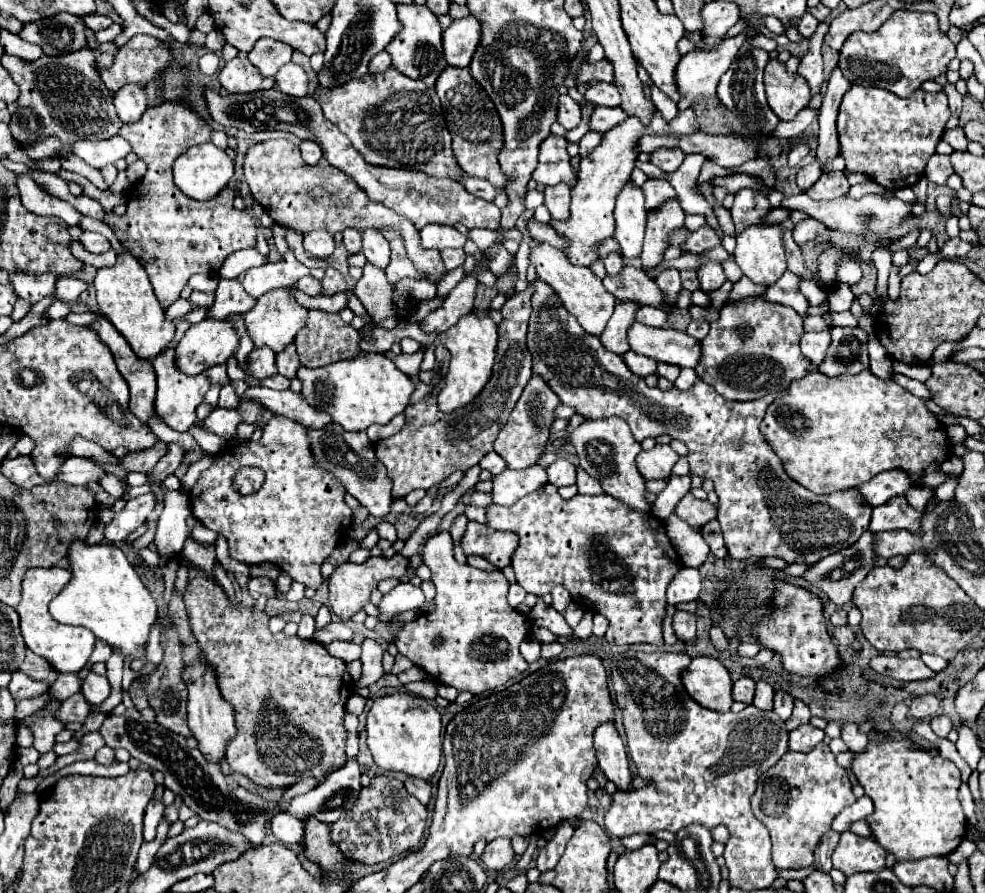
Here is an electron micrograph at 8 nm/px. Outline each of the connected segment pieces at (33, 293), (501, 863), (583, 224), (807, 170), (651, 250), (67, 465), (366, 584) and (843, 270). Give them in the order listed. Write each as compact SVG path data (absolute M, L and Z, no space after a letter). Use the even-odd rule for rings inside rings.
M10 274L10 284L18 292L20 298L30 302L38 302L54 290L56 276L30 276L30 274Z
M498 838L498 840L488 842L484 848L484 854L482 854L482 864L488 870L502 870L512 860L514 860L514 850L512 850L510 840L506 840L506 838Z
M682 110L672 122L666 122L660 114L652 118L648 126L644 126L638 118L630 116L630 120L618 124L616 128L608 130L604 140L586 156L580 160L580 170L578 170L578 182L572 188L572 204L570 204L570 216L568 220L554 220L552 228L558 234L564 234L570 244L566 246L566 258L572 264L578 266L592 266L592 262L598 260L594 256L594 244L600 244L606 240L606 236L614 236L614 204L618 198L618 192L622 190L622 184L630 180L630 174L634 170L636 162L636 144L642 134L662 134L662 132L674 132L674 134L686 134L686 132L696 132L698 122L694 110Z
M814 160L814 162L810 162L810 164L806 164L806 166L802 166L802 168L798 170L798 174L796 174L796 184L798 184L798 188L800 188L802 192L806 192L820 176L822 176L822 166Z
M668 200L660 210L648 216L646 226L646 238L644 238L644 250L642 250L642 270L648 272L656 268L664 260L664 252L670 244L670 232L684 228L684 212L676 200Z
M68 458L58 470L58 482L66 484L88 484L90 480L100 480L106 472L94 464L90 458Z
M400 554L392 556L392 558L386 558L386 556L374 556L370 558L368 562L364 564L352 564L352 562L346 562L346 564L340 564L332 576L328 578L328 590L330 590L330 608L332 612L340 618L340 620L350 620L354 616L354 612L362 610L364 602L370 600L370 592L376 588L376 584L384 578L402 578L406 574L406 568L408 568L408 560Z
M844 258L838 264L838 280L844 280L846 284L856 284L862 278L862 270L858 266L858 262Z

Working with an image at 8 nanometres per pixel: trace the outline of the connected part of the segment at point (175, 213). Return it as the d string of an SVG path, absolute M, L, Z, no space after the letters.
M164 102L156 108L150 108L144 112L140 122L124 124L118 134L124 136L132 144L134 154L148 164L148 172L132 186L126 214L116 218L108 212L104 214L104 222L118 232L116 238L122 242L122 246L146 268L162 308L170 308L170 304L178 300L190 276L198 272L218 274L224 260L232 252L256 246L256 224L248 212L232 206L236 196L232 188L224 188L212 200L198 202L186 198L174 184L174 160L190 146L208 142L212 134L212 128L184 104Z

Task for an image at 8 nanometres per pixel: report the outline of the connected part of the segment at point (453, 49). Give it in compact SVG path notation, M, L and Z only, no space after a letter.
M474 16L454 20L454 24L444 30L444 54L448 64L458 68L468 66L480 38L482 30Z

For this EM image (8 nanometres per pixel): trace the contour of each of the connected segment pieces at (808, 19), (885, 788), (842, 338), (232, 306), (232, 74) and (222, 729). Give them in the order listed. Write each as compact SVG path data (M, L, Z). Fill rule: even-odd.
M806 12L804 16L802 16L802 20L798 22L798 32L804 36L804 38L810 38L814 32L816 32L816 26L818 26L818 20L810 14L810 12Z
M888 730L886 738L868 740L864 752L854 754L852 772L866 790L866 796L874 802L874 812L866 818L876 842L894 852L896 860L920 860L928 856L948 856L956 850L956 846L966 836L966 818L958 800L958 788L962 784L960 770L942 756L930 756L920 744L916 744L910 736Z
M832 328L826 360L818 370L826 376L858 374L868 368L868 334L862 328Z
M222 278L216 290L216 302L208 310L208 318L226 318L230 314L244 314L252 309L252 304L256 304L256 299L251 296L245 296L242 284L237 279L226 280Z
M234 58L226 62L226 66L220 70L220 84L228 92L244 94L244 92L256 92L256 90L270 90L274 86L274 80L264 78L252 64L250 60ZM244 70L252 70L252 76L246 76Z
M198 656L196 660L184 664L182 680L188 688L188 726L198 740L200 752L208 756L212 762L220 762L226 754L226 744L234 738L234 708L222 698L216 682L216 668L204 658Z

